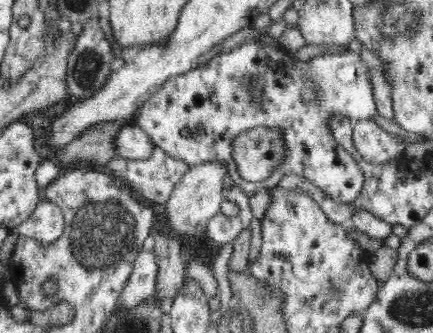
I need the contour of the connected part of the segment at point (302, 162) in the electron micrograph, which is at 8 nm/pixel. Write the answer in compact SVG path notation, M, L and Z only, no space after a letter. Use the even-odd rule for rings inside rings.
M244 40L244 43L238 45L235 49L231 49L230 52L219 53L217 56L211 58L207 64L202 67L193 67L190 71L184 72L183 74L168 78L158 91L155 91L150 97L139 107L138 113L134 117L137 121L137 126L142 128L143 131L152 139L152 142L156 147L162 149L166 156L175 156L177 159L186 162L188 165L194 165L205 162L220 162L222 165L225 165L226 171L229 171L229 176L231 176L234 185L236 185L248 198L252 198L259 190L270 190L278 186L288 174L295 174L301 178L305 178L313 186L318 187L329 199L332 199L340 204L353 203L359 194L363 191L364 185L364 175L361 171L361 168L358 166L358 163L352 158L352 155L339 147L335 136L332 134L332 131L328 129L331 127L330 115L341 115L342 117L348 117L353 120L357 119L372 119L377 113L376 104L373 96L373 87L368 75L368 66L364 63L364 60L360 57L359 53L352 52L349 50L338 50L336 53L328 53L328 55L316 55L312 57L310 61L300 61L300 59L294 59L292 55L288 55L286 50L274 49L272 45L266 45L262 40ZM254 127L278 127L282 131L283 141L285 142L285 153L287 157L273 173L272 176L265 181L252 183L248 182L238 174L238 168L232 160L232 141L240 135L240 133L246 133Z

